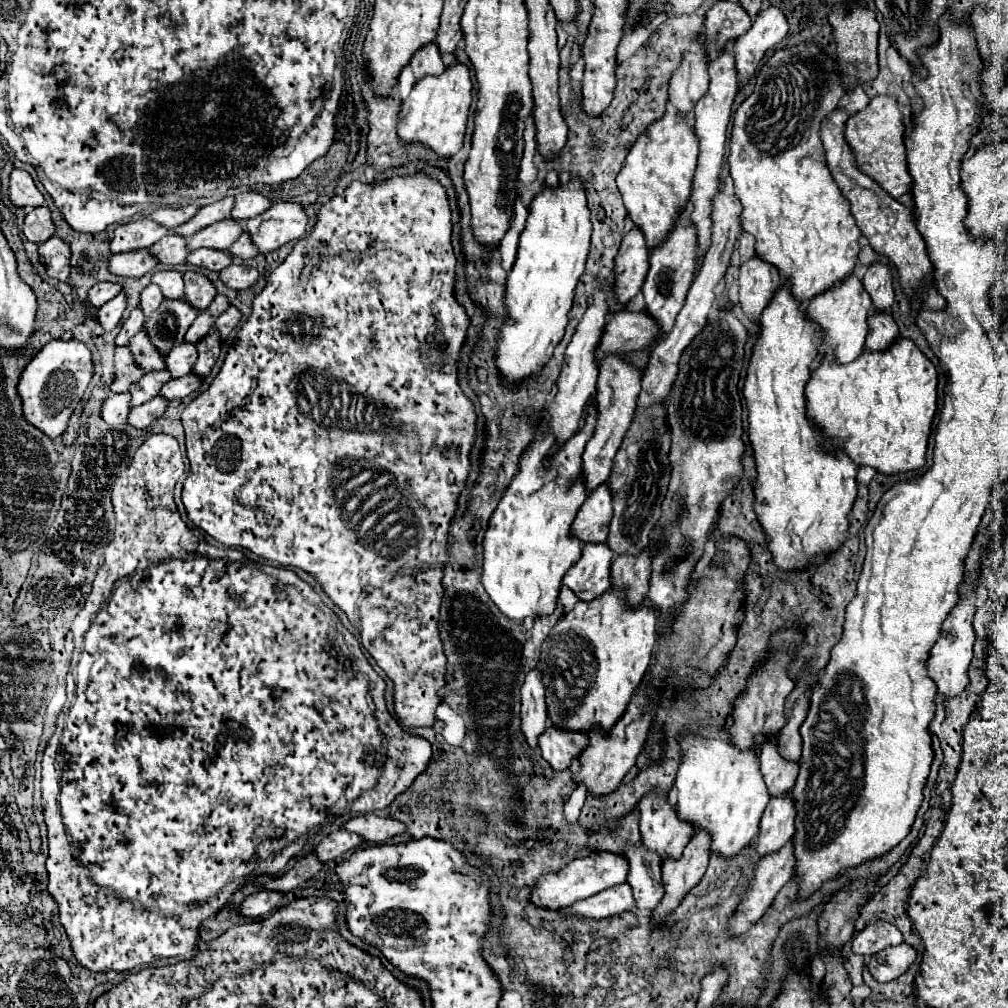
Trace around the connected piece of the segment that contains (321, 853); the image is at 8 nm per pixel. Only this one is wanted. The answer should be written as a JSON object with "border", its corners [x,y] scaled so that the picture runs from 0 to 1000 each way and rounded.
{"border":[[[330,824],[328,828],[324,828],[314,840],[311,840],[311,846],[316,854],[326,856],[336,852],[338,848],[342,848],[344,844],[354,842],[360,836],[360,832],[352,826],[344,826],[344,824]]]}

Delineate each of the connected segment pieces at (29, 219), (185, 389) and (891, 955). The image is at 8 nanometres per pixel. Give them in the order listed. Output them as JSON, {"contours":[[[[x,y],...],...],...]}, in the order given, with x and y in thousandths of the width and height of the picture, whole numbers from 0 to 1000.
{"contours":[[[[35,205],[25,213],[23,233],[27,239],[43,241],[53,231],[55,231],[55,223],[51,219],[51,209],[47,205]]],[[[191,370],[184,372],[184,374],[178,374],[174,378],[168,378],[160,384],[158,392],[164,396],[164,398],[172,398],[172,396],[180,396],[180,394],[186,394],[189,392],[191,388],[195,388],[197,384],[197,374],[193,374]]],[[[894,936],[888,938],[888,941],[880,941],[880,945],[870,945],[868,949],[864,949],[860,961],[868,973],[882,975],[894,969],[904,959],[908,949],[910,949],[908,941],[900,936]]]]}

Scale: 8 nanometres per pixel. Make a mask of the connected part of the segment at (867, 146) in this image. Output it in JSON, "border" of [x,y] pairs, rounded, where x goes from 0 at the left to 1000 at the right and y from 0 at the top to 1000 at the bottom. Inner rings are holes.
{"border":[[[886,94],[866,96],[856,110],[844,114],[838,122],[838,138],[848,152],[848,162],[858,174],[862,174],[868,182],[872,182],[886,197],[892,197],[896,191],[902,191],[906,182],[900,170],[896,132],[898,126],[896,126],[894,110]]]}

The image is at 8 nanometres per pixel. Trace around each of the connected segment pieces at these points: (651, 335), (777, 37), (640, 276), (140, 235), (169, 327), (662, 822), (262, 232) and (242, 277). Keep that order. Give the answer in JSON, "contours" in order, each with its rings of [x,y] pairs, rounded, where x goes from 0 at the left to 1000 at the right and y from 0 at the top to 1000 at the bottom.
{"contours":[[[[614,309],[598,324],[596,338],[590,346],[590,358],[596,360],[604,350],[620,352],[630,346],[640,346],[652,336],[652,322],[642,314],[642,311],[632,309]]],[[[761,7],[749,17],[745,29],[727,45],[733,88],[739,86],[751,70],[753,61],[781,35],[781,19],[771,7]]],[[[626,227],[614,245],[608,265],[608,289],[616,303],[622,303],[636,287],[644,267],[644,247],[634,227]]],[[[142,215],[124,223],[118,223],[112,231],[112,237],[108,239],[110,251],[124,251],[124,249],[136,249],[146,247],[160,235],[164,235],[168,227],[154,223],[154,219]]],[[[182,297],[178,299],[162,299],[154,311],[150,311],[144,320],[142,328],[150,336],[152,344],[166,354],[166,350],[182,338],[188,322],[195,314],[195,309],[189,307]]],[[[644,787],[636,799],[636,836],[642,844],[652,846],[658,854],[660,852],[674,852],[680,838],[684,836],[688,822],[686,818],[678,818],[670,811],[670,803],[658,791]]],[[[273,201],[263,211],[247,217],[245,231],[257,251],[269,251],[299,237],[305,227],[305,213],[297,201]]],[[[229,261],[217,271],[217,277],[227,285],[227,287],[245,287],[255,279],[255,267],[251,265],[241,265],[235,261]]]]}

